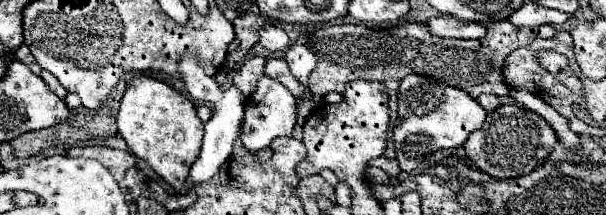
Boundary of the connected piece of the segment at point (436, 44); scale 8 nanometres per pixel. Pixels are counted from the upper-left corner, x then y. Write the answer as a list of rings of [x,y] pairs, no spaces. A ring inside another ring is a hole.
[[[496,21],[488,27],[488,35],[476,41],[470,39],[438,39],[430,35],[422,23],[404,23],[390,29],[370,29],[366,25],[324,25],[310,33],[308,47],[316,55],[316,67],[310,73],[310,91],[314,95],[326,95],[328,91],[342,93],[348,81],[364,79],[364,81],[380,81],[388,87],[390,93],[390,129],[388,129],[388,147],[386,151],[370,159],[372,167],[380,167],[384,171],[400,171],[396,155],[394,155],[394,139],[392,127],[396,123],[396,95],[400,81],[410,73],[420,73],[424,77],[434,79],[452,79],[458,83],[458,89],[470,93],[470,97],[478,99],[482,93],[492,93],[498,97],[506,97],[508,87],[502,85],[502,65],[504,59],[518,47],[530,45],[530,41],[538,37],[554,37],[556,29],[552,25],[538,27],[514,27],[508,21]]]

